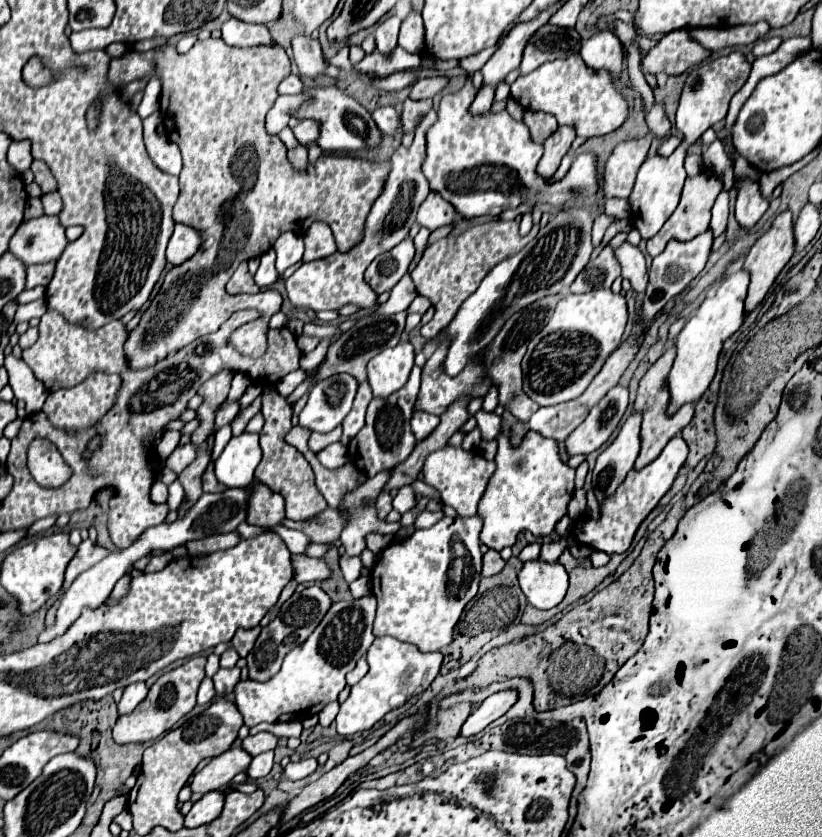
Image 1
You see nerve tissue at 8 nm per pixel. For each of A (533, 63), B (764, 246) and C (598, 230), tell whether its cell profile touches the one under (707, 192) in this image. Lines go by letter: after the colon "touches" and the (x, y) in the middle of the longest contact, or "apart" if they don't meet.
A: apart
B: apart
C: apart

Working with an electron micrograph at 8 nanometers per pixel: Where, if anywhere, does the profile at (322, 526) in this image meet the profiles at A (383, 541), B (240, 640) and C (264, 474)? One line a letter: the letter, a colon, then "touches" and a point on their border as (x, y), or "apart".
A: apart
B: apart
C: touches (305, 518)

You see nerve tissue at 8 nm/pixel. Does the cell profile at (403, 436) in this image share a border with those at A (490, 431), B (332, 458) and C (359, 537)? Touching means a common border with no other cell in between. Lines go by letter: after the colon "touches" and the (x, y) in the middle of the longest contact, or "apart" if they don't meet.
A: apart
B: touches (347, 454)
C: touches (381, 470)

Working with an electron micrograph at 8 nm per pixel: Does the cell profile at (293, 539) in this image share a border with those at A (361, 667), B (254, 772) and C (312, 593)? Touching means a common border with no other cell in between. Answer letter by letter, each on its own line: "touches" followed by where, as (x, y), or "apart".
A: apart
B: apart
C: apart

